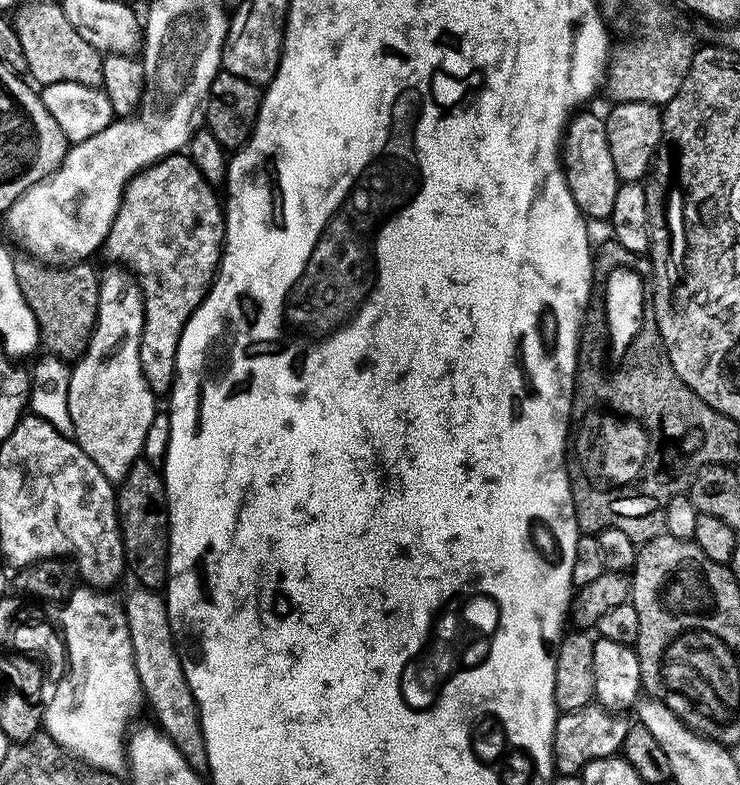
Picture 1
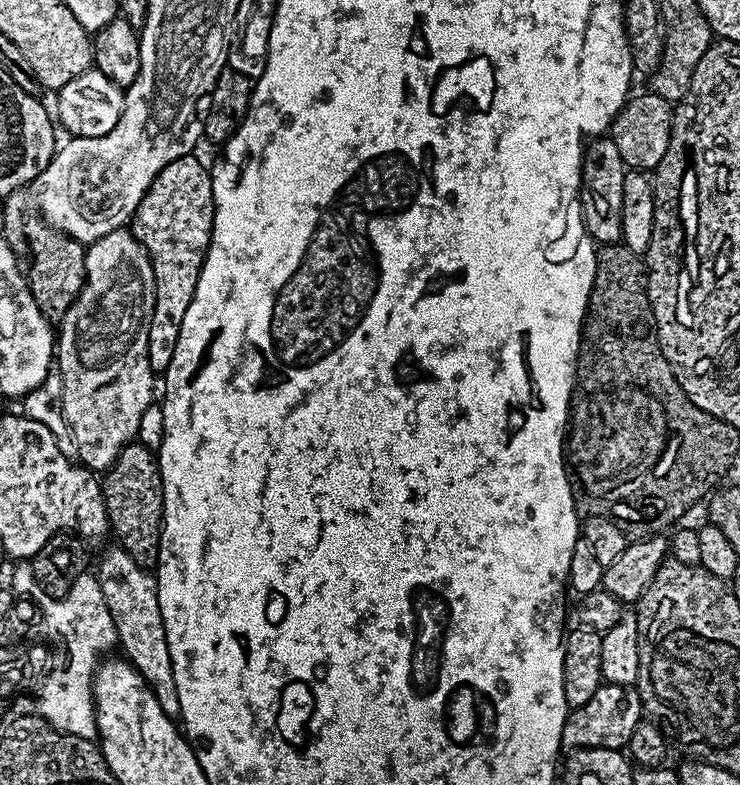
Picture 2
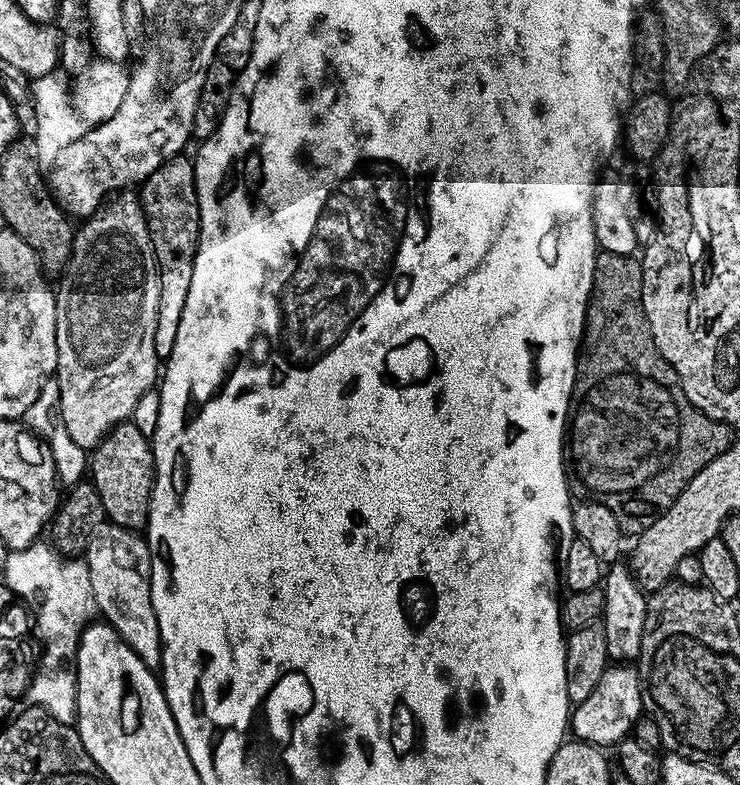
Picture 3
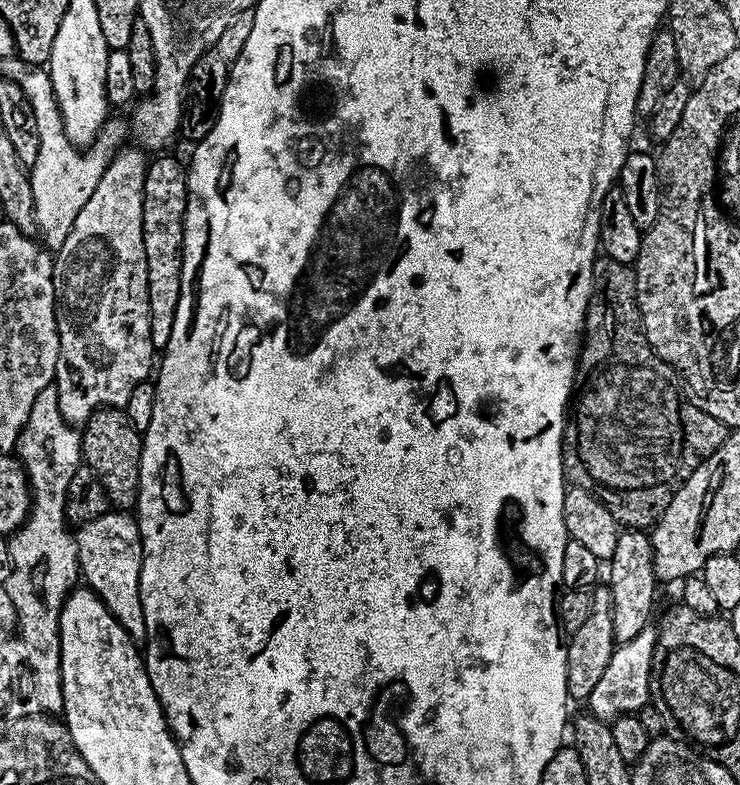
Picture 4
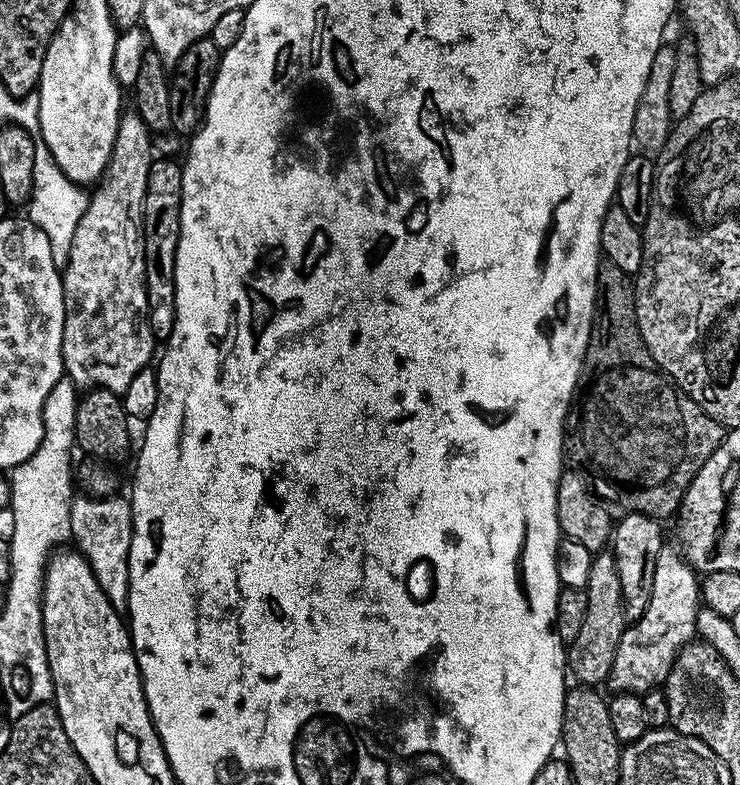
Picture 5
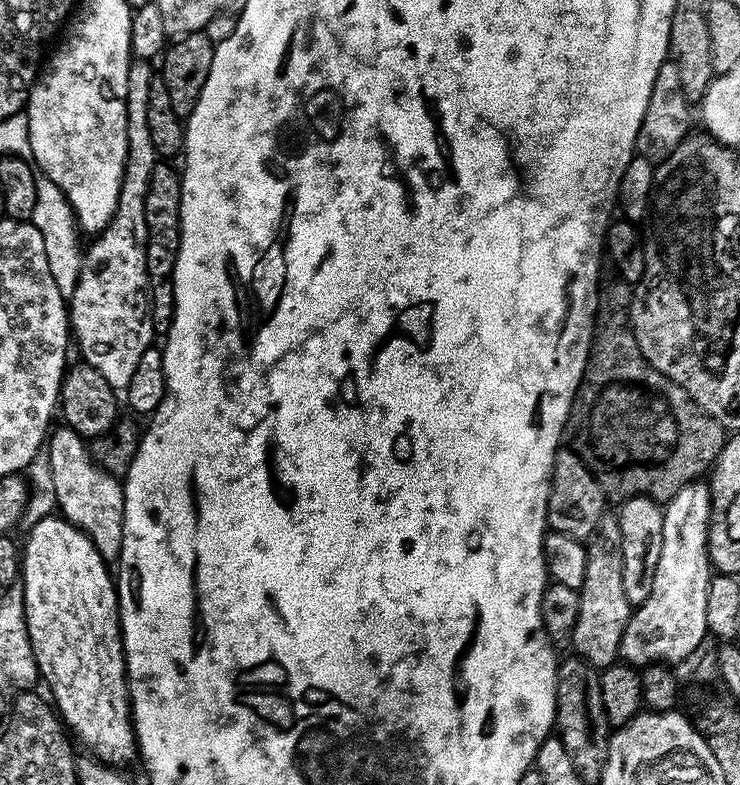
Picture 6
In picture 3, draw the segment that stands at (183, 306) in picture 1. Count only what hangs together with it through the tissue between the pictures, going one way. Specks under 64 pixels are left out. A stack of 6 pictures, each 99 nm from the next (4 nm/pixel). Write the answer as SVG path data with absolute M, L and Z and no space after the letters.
M181 154L173 156L167 160L154 174L150 174L142 185L142 207L144 216L148 220L148 233L152 239L152 252L156 256L156 270L160 277L160 301L158 302L158 314L156 315L156 329L154 330L154 350L156 351L157 361L167 361L170 350L174 346L174 338L178 338L178 322L182 318L182 306L186 306L186 294L190 294L190 274L194 274L194 258L196 257L196 243L200 240L200 211L198 210L198 194L196 193L196 166L191 159L187 160L187 155Z

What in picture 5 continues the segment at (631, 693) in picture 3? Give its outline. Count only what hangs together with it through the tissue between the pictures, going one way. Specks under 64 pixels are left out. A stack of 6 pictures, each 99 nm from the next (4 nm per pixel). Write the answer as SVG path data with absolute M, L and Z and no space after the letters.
M661 547L654 570L654 590L650 590L650 606L646 606L642 618L631 621L625 627L618 642L618 654L614 654L614 666L606 681L613 693L643 694L663 685L676 655L686 644L693 643L696 636L695 618L702 607L701 581L696 569L689 566L683 555L673 548Z

